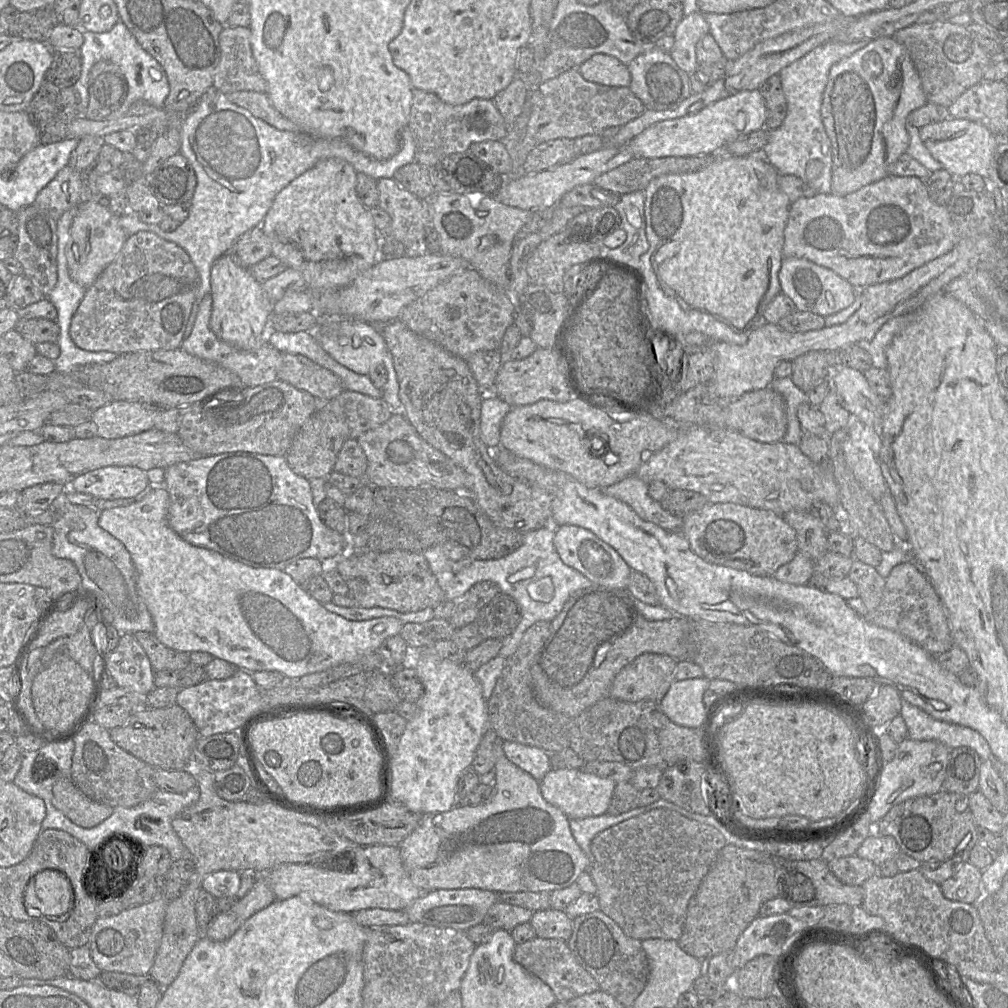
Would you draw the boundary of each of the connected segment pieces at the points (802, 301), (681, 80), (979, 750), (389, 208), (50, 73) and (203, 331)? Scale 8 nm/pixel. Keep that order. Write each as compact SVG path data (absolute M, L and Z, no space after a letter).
M784 258L778 277L781 291L792 299L797 310L812 312L825 318L849 307L859 290L834 271L804 258Z
M650 47L633 59L627 68L631 75L629 88L648 110L675 109L692 94L689 74L676 64L669 52Z
M901 698L900 716L906 723L909 739L918 741L934 740L941 742L950 749L969 747L982 760L993 758L988 742L976 730L936 720L903 698Z
M393 178L377 180L377 187L379 192L378 207L387 212L391 218L389 231L381 235L384 237L391 235L401 242L407 249L406 256L415 257L426 254L427 248L424 243L425 232L428 227L432 226L432 212L430 207L423 200L403 188Z
M53 50L53 61L46 72L46 81L59 89L72 87L82 72L80 50Z
M206 294L199 306L193 330L184 338L181 349L197 358L217 363L235 373L243 383L243 387L256 387L278 379L281 366L282 353L266 342L257 350L247 351L238 349L219 339L210 329L210 317L212 311L212 295Z

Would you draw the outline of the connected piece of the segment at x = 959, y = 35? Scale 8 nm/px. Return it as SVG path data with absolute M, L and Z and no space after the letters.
M949 21L913 23L891 36L904 46L918 72L927 102L945 107L967 89L979 83L991 56L974 39L968 26Z

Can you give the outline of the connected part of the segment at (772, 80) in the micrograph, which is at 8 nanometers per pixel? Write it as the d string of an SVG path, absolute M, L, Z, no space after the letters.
M775 74L765 80L758 88L766 106L765 128L778 128L786 118L787 103L782 89L781 80Z

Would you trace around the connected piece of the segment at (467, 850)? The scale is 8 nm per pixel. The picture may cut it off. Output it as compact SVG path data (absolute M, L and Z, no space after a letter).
M496 737L494 743L495 766L494 766L494 796L489 803L471 806L470 804L458 804L446 812L434 812L423 816L420 824L400 843L399 850L403 866L412 882L423 891L477 888L490 890L496 893L502 892L552 892L563 889L574 883L583 871L588 871L590 861L580 846L575 841L570 827L569 818L557 807L547 802L539 787L539 781L533 778L505 756L503 740Z

